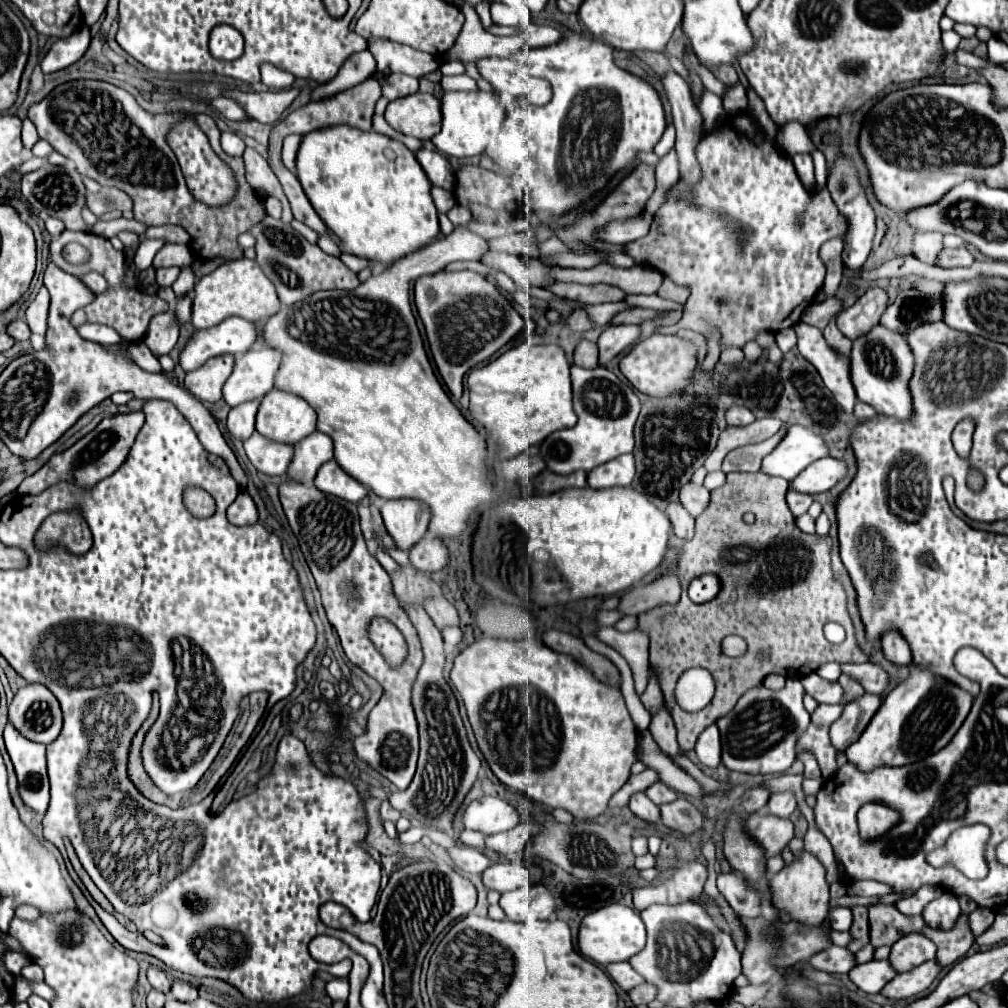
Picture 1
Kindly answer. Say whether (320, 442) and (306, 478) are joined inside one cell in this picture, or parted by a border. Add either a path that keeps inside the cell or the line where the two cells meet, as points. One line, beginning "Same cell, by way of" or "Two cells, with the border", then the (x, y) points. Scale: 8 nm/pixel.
Same cell, by way of (317, 459)

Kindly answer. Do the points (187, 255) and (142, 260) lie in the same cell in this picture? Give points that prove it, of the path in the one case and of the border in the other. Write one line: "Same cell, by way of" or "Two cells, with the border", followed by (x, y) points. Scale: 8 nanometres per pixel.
Two cells, with the border (153, 266), (155, 255), (166, 245), (166, 242)

